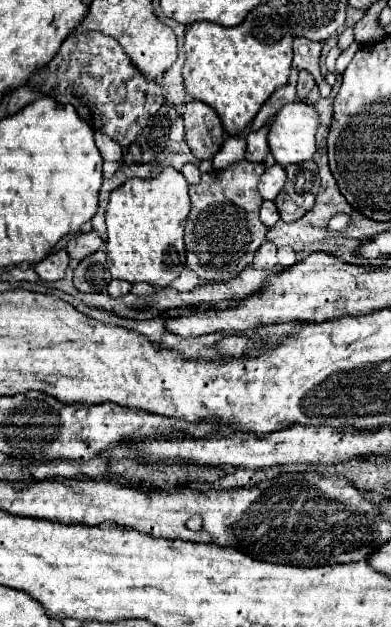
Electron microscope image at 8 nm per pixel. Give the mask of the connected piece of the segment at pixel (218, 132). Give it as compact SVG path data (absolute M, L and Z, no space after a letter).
M187 101L183 109L183 121L185 141L191 153L199 161L213 159L213 155L219 151L225 139L225 131L221 127L217 113L201 101Z

